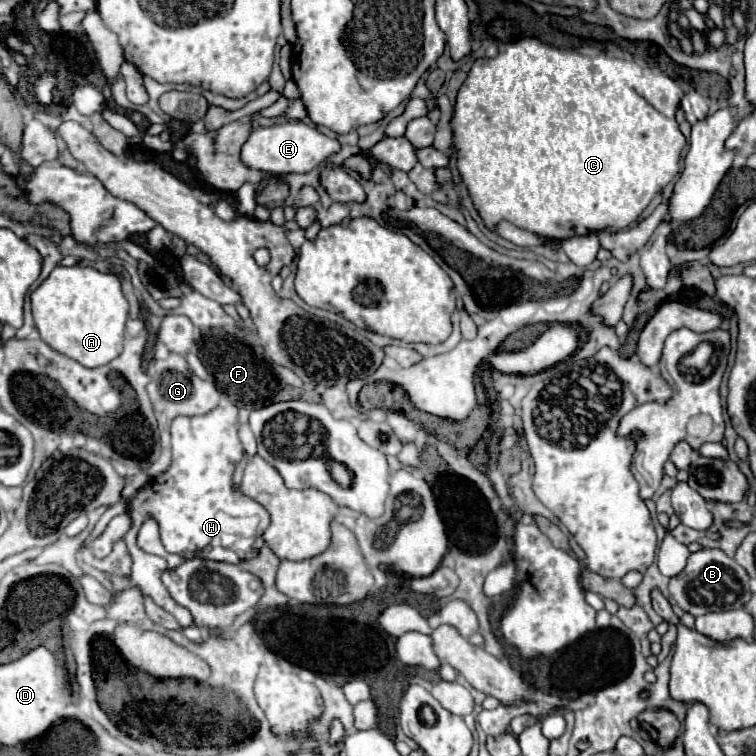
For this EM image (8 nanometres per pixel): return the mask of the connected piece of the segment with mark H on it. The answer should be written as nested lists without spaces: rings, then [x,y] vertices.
[[[222,404],[222,406],[216,406],[214,410],[210,410],[208,414],[202,414],[202,416],[178,416],[172,422],[170,434],[172,434],[172,464],[164,474],[152,478],[130,500],[128,508],[130,508],[132,528],[128,530],[124,540],[126,540],[128,550],[132,554],[132,580],[140,586],[156,586],[156,592],[142,592],[142,594],[152,598],[154,604],[158,604],[166,612],[170,612],[182,626],[192,626],[194,618],[190,616],[190,612],[184,606],[180,606],[178,602],[172,600],[172,596],[166,592],[166,588],[160,580],[160,574],[166,570],[166,560],[160,558],[160,556],[146,554],[136,544],[136,536],[138,536],[138,530],[144,524],[144,520],[148,516],[158,520],[160,534],[162,534],[162,544],[164,544],[166,552],[174,552],[174,554],[180,554],[182,558],[190,558],[190,556],[196,556],[202,548],[206,548],[206,558],[238,564],[244,558],[254,558],[256,556],[256,552],[264,544],[262,542],[262,532],[268,526],[270,516],[258,502],[254,502],[248,496],[242,496],[240,492],[232,490],[234,464],[242,460],[242,444],[240,444],[240,438],[238,438],[238,408],[236,406]]]

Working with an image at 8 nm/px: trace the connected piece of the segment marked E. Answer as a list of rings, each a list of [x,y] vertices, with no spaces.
[[[286,120],[284,124],[274,124],[268,128],[254,128],[242,146],[240,160],[248,168],[262,170],[276,176],[306,174],[318,168],[330,154],[338,150],[340,150],[340,142],[324,136],[314,126],[308,126],[300,120]]]

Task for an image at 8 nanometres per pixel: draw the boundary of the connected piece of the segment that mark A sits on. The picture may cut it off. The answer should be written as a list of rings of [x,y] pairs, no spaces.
[[[56,266],[30,294],[30,302],[40,338],[52,350],[88,368],[104,366],[122,352],[128,302],[120,290],[118,276],[102,274],[96,268]]]

